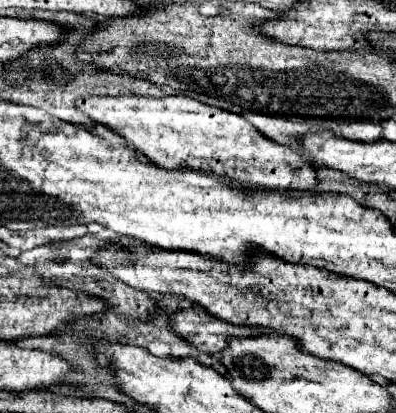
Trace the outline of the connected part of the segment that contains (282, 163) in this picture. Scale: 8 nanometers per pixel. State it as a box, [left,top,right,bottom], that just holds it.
[77,95,319,193]

